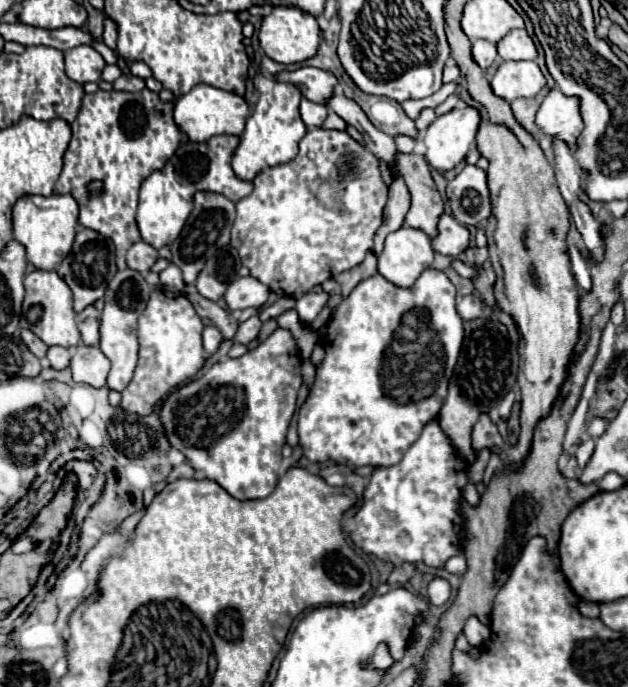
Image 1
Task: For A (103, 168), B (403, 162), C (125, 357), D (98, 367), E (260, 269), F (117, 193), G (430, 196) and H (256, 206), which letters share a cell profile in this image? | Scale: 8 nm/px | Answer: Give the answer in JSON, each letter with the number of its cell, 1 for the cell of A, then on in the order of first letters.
{"A":1,"B":2,"C":3,"D":4,"E":5,"F":1,"G":2,"H":5}

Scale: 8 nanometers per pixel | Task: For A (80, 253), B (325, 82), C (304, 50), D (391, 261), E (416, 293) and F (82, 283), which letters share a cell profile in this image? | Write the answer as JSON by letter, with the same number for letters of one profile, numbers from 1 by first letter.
{"A":1,"B":2,"C":3,"D":4,"E":5,"F":1}

